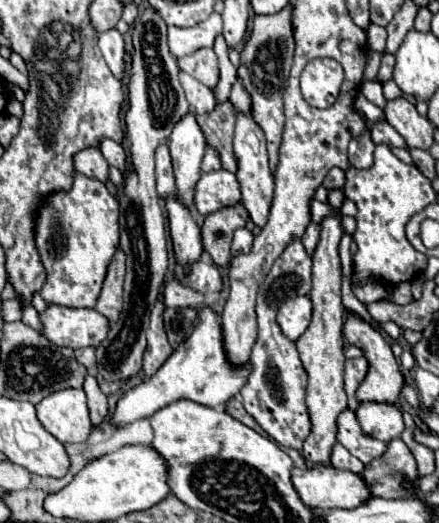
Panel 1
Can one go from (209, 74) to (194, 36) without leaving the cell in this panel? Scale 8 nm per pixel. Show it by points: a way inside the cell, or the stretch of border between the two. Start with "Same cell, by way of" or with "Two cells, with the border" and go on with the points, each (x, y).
Two cells, with the border (178, 60), (181, 57), (192, 55), (195, 51), (198, 51), (203, 47), (213, 48)

